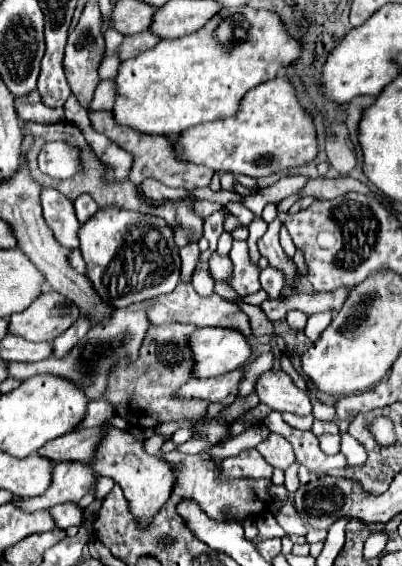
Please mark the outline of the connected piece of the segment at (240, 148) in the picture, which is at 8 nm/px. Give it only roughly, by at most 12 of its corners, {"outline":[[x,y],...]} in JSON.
{"outline":[[290,79],[184,131],[184,161],[258,179],[312,163],[314,117]]}

